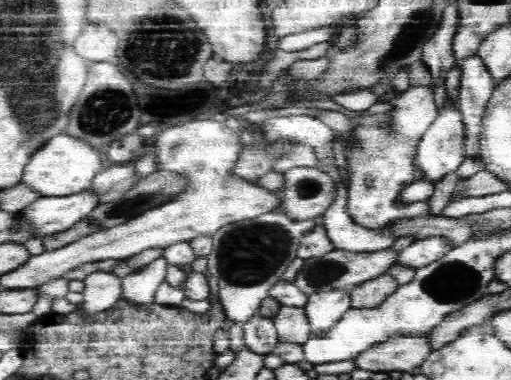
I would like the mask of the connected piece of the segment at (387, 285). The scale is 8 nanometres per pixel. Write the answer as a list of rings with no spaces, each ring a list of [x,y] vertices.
[[[386,272],[364,280],[352,288],[352,307],[370,307],[387,298],[396,288],[398,281],[393,273]]]

